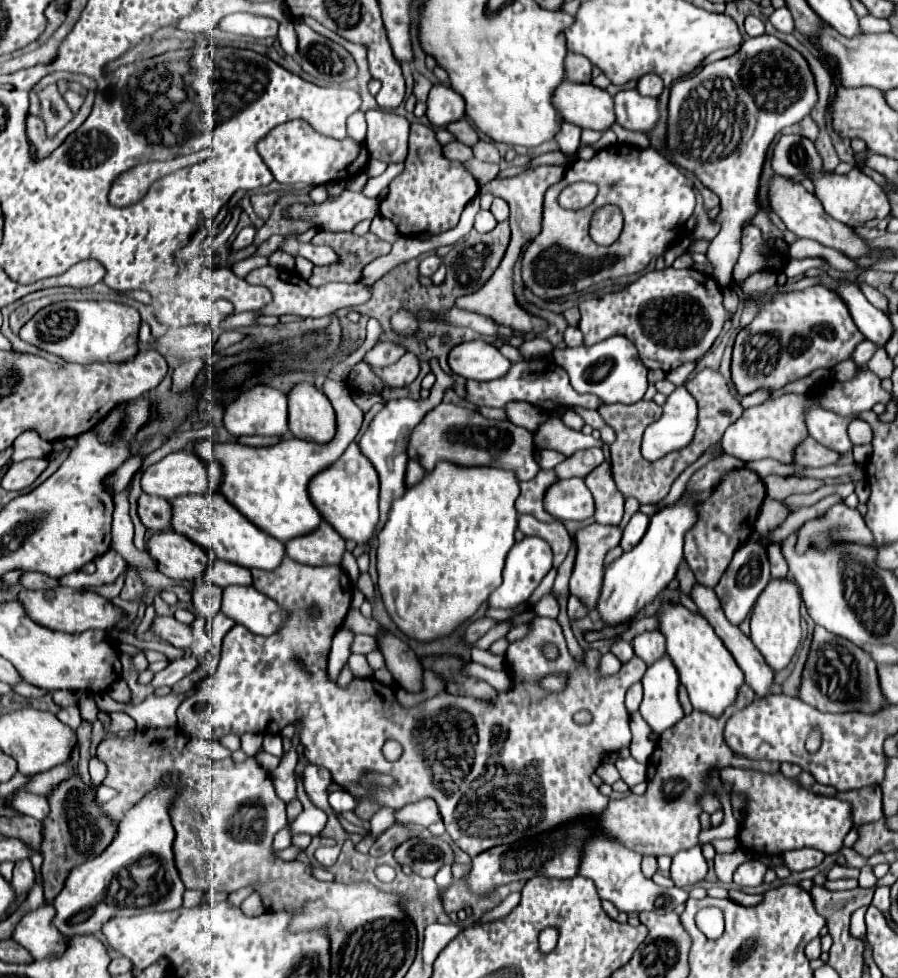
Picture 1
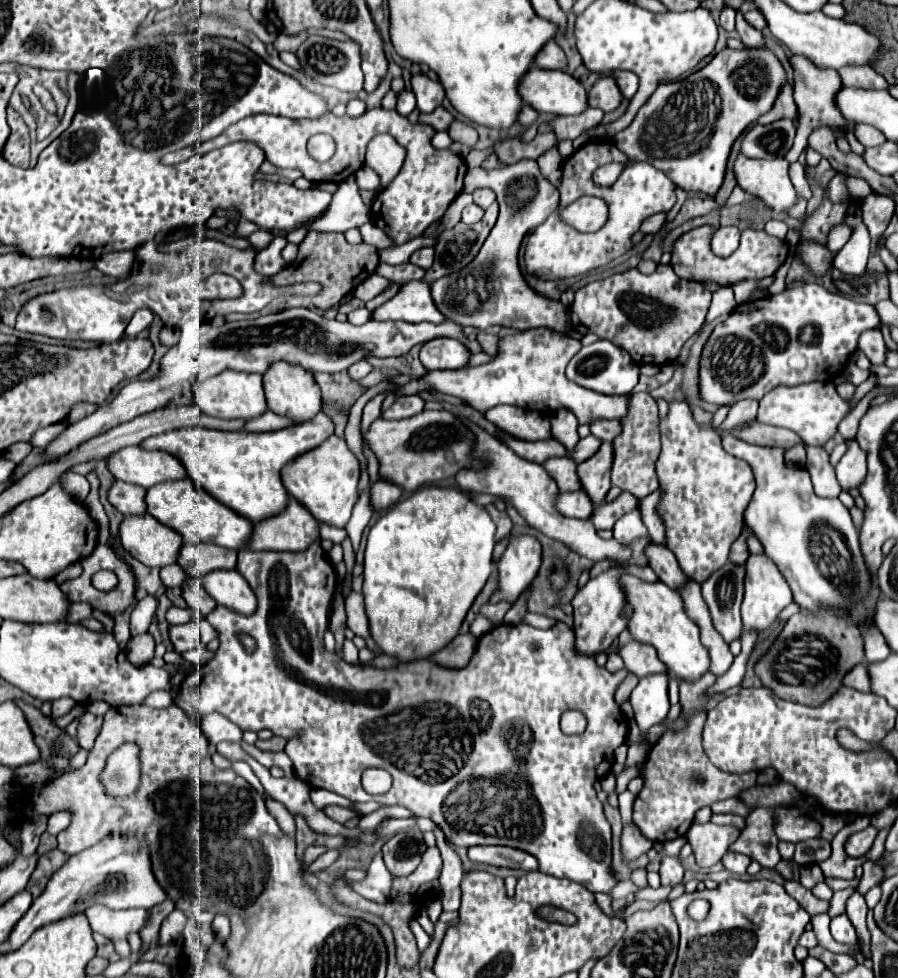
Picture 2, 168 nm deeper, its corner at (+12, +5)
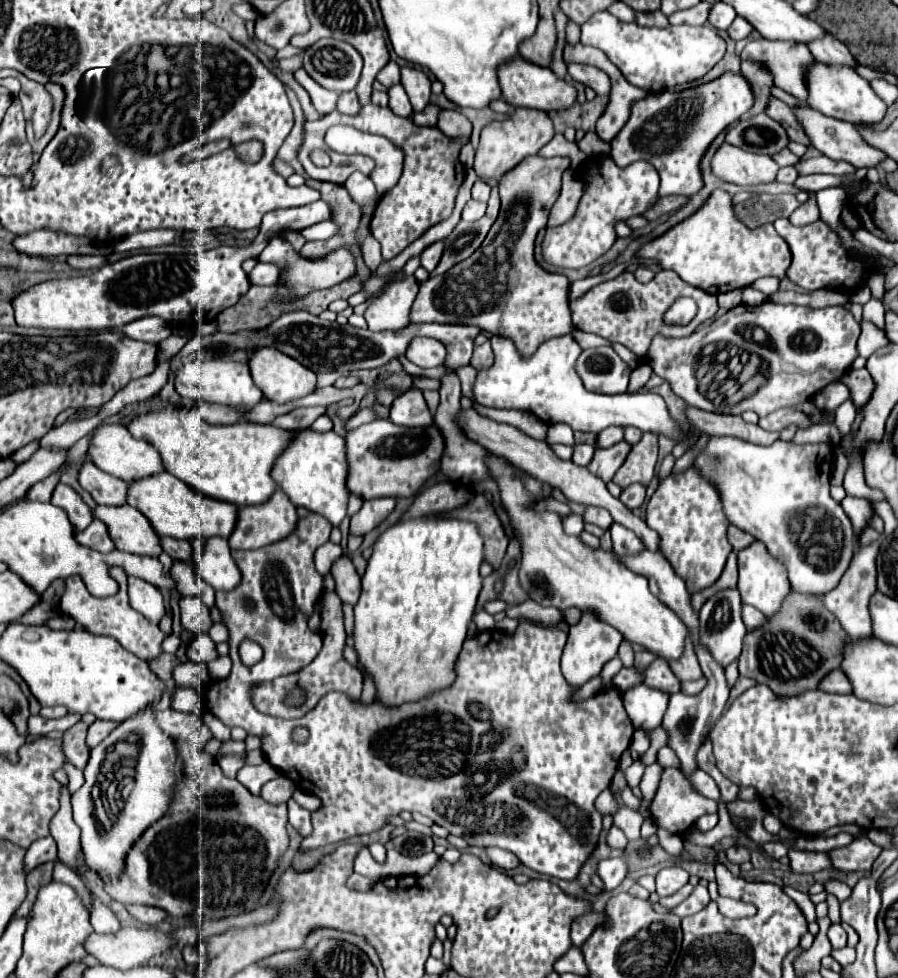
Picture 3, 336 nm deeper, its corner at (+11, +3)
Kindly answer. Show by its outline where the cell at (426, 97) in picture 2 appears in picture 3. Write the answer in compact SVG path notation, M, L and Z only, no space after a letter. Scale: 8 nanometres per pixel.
M403 68L401 70L401 84L407 90L407 96L411 100L411 106L415 112L423 112L425 106L431 100L431 82L429 78L415 68Z

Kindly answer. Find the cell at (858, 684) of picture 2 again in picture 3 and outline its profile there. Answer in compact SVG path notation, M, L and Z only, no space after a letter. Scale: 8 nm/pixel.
M833 670L831 674L827 674L827 682L823 682L823 686L819 688L831 694L851 694L853 692L853 686L843 670Z

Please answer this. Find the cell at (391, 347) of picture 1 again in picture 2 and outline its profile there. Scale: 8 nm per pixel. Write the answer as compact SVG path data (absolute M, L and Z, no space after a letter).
M360 360L360 362L356 362L356 364L352 364L352 366L348 368L348 376L358 382L358 380L362 380L370 370L372 370L372 366L370 366L366 360Z

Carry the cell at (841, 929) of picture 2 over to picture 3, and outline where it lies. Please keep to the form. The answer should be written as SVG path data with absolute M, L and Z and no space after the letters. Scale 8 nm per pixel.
M831 924L831 928L829 928L829 940L831 940L833 948L843 948L847 944L847 934L845 934L845 930L843 930L841 924Z

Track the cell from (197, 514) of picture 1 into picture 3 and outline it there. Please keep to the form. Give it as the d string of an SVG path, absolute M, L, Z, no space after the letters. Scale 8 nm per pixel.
M161 472L141 482L129 482L129 506L143 512L151 522L151 526L155 528L155 532L159 532L159 536L171 536L189 542L193 542L195 538L213 538L213 536L229 538L231 532L235 530L239 512L237 506L209 498L169 472Z

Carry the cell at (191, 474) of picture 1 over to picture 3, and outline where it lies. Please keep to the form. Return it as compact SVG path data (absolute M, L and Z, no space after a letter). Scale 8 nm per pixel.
M109 424L109 426L101 426L99 430L95 430L91 446L89 446L89 454L91 454L91 460L97 468L101 468L103 472L107 472L115 478L121 478L125 482L149 478L149 476L161 474L165 470L163 458L159 456L159 452L153 446L147 446L147 442L135 440L129 434L129 430L119 424Z

